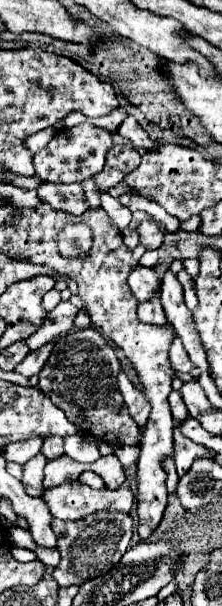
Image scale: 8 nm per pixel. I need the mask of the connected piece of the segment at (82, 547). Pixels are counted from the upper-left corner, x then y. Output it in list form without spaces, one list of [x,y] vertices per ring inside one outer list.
[[[99,511],[79,521],[53,519],[53,531],[57,535],[57,549],[61,553],[61,563],[53,569],[53,579],[59,583],[59,587],[81,585],[87,579],[107,573],[119,563],[133,537],[133,519],[129,513]]]

